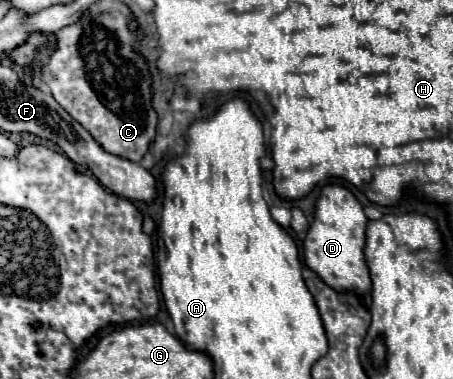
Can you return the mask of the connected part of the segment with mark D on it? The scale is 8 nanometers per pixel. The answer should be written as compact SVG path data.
M326 184L316 200L314 222L304 238L304 262L334 290L354 290L358 294L370 292L370 274L364 258L368 218L356 196L338 184Z

